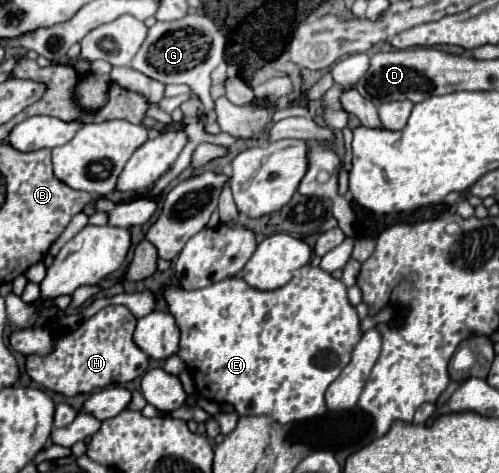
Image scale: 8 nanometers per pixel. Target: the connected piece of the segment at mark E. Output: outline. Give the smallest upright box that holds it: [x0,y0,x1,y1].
[160,265,362,425]

